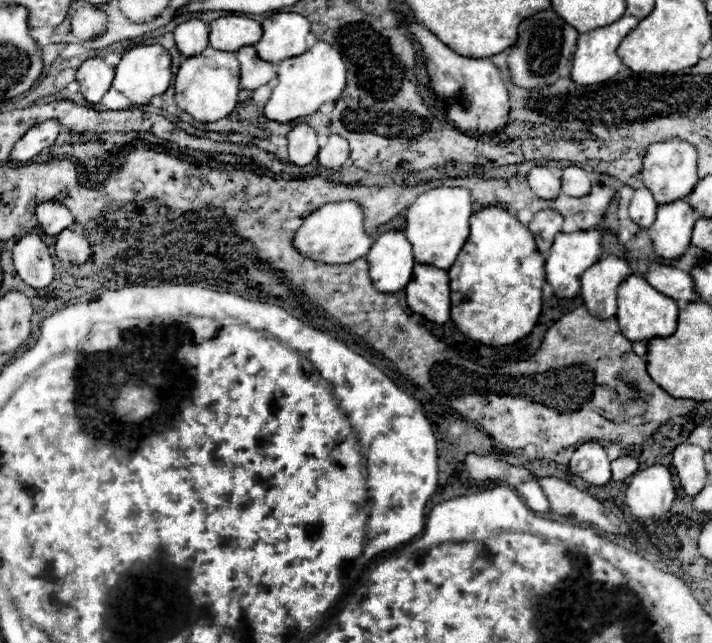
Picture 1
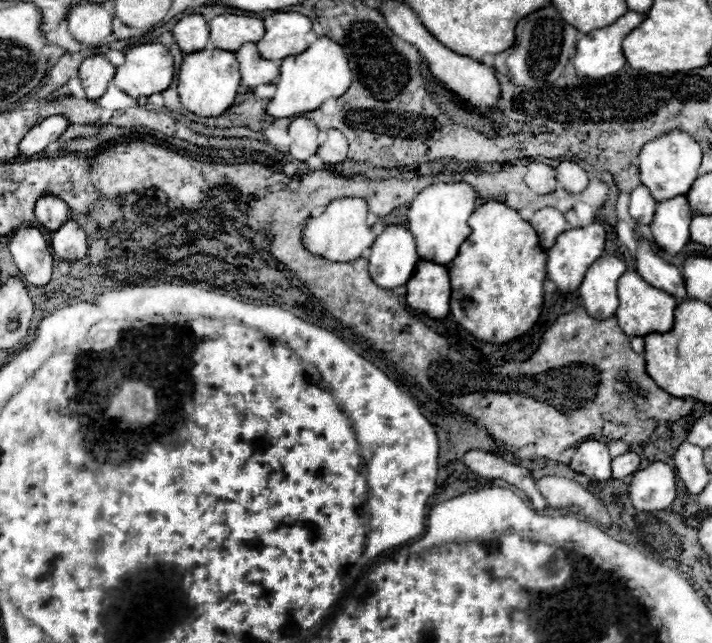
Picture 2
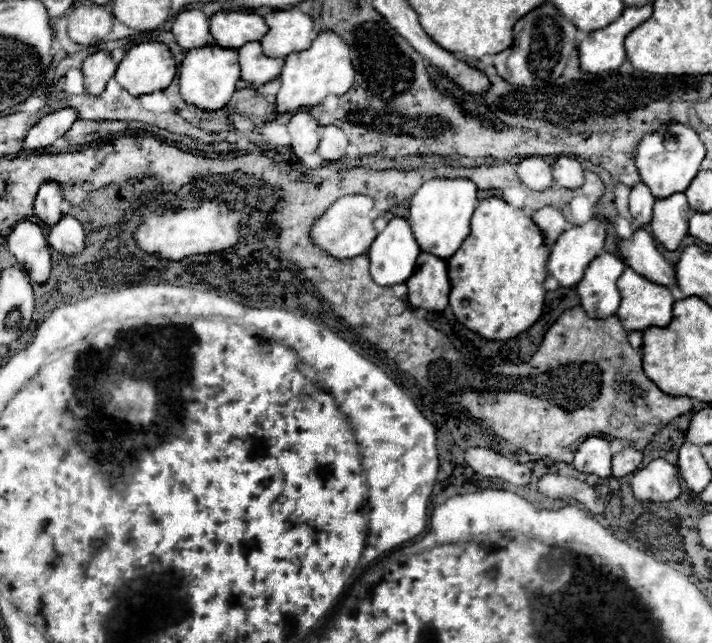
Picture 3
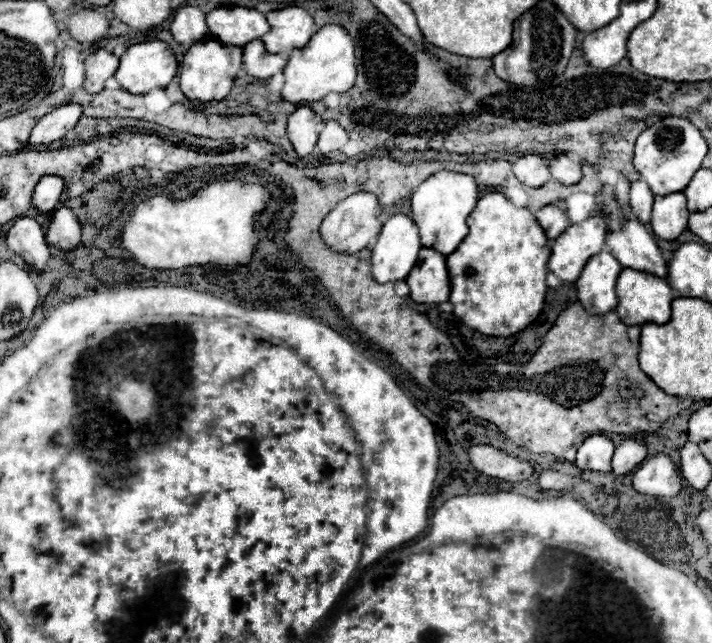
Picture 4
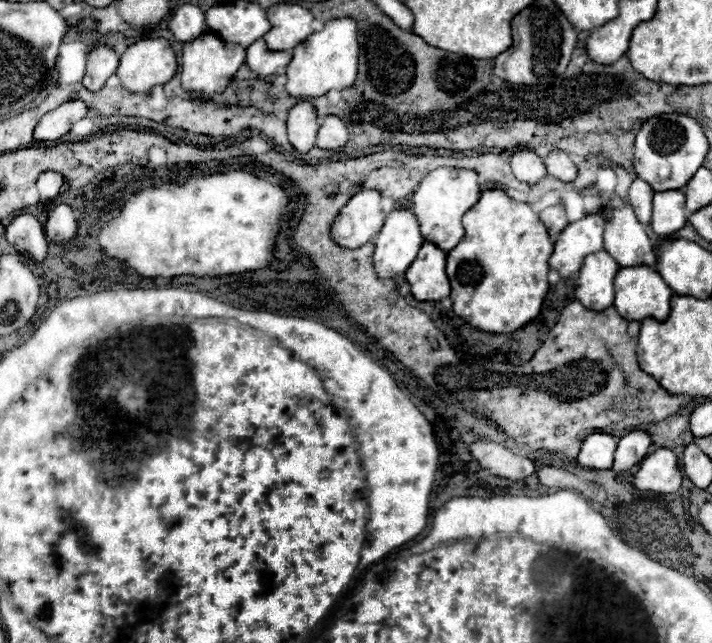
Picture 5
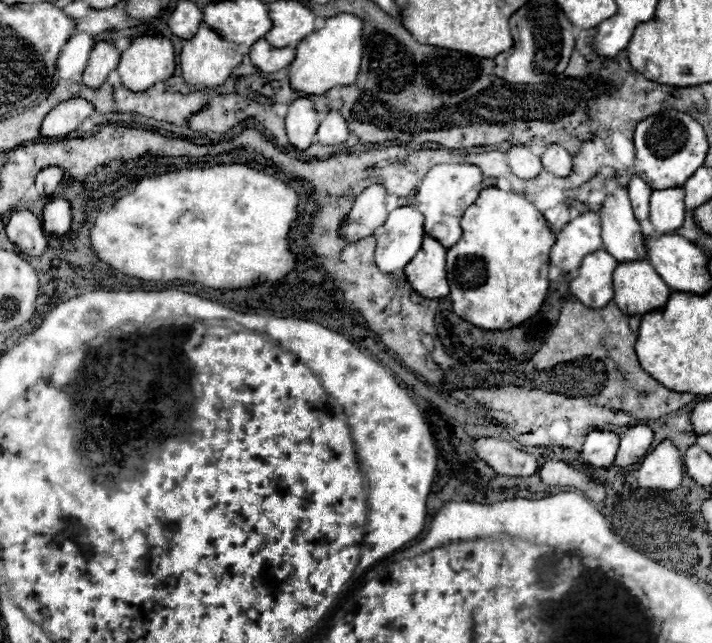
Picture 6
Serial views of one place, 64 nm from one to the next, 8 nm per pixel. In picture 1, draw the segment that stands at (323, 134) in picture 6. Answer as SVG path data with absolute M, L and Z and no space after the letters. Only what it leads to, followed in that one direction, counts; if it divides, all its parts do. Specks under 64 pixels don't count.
M332 134L328 138L328 142L326 142L326 146L318 152L320 166L330 168L330 170L344 168L344 164L348 162L348 158L350 158L348 142L342 136L338 136L338 134Z

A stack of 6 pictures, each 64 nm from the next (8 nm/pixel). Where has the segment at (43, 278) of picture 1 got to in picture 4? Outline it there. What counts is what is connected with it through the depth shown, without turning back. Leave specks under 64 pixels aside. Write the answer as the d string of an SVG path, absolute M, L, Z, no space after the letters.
M18 218L6 234L8 248L18 254L36 272L42 272L50 258L50 244L42 232L42 226L34 218Z

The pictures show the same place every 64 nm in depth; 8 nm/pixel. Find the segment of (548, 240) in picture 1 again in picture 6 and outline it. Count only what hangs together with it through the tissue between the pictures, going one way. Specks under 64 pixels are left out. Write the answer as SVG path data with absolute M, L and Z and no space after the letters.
M558 204L554 208L548 208L542 214L544 214L544 220L552 232L558 232L562 226L566 226L570 222L570 212L568 212L566 204Z

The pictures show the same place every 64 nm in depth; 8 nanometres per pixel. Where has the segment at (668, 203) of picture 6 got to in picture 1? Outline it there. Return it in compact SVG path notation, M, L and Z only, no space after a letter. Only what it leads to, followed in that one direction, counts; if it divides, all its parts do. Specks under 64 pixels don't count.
M684 200L658 206L656 220L648 228L654 252L666 260L678 260L692 244L690 240L696 220L696 212Z

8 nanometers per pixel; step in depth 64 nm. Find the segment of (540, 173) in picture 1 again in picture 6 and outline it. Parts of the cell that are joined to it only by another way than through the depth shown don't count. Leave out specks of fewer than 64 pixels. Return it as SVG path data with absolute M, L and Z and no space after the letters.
M522 144L512 146L506 152L506 156L508 156L508 166L510 166L512 174L522 178L522 180L532 180L532 178L536 178L544 170L542 162L540 162L540 156L536 156L534 152L530 152Z

